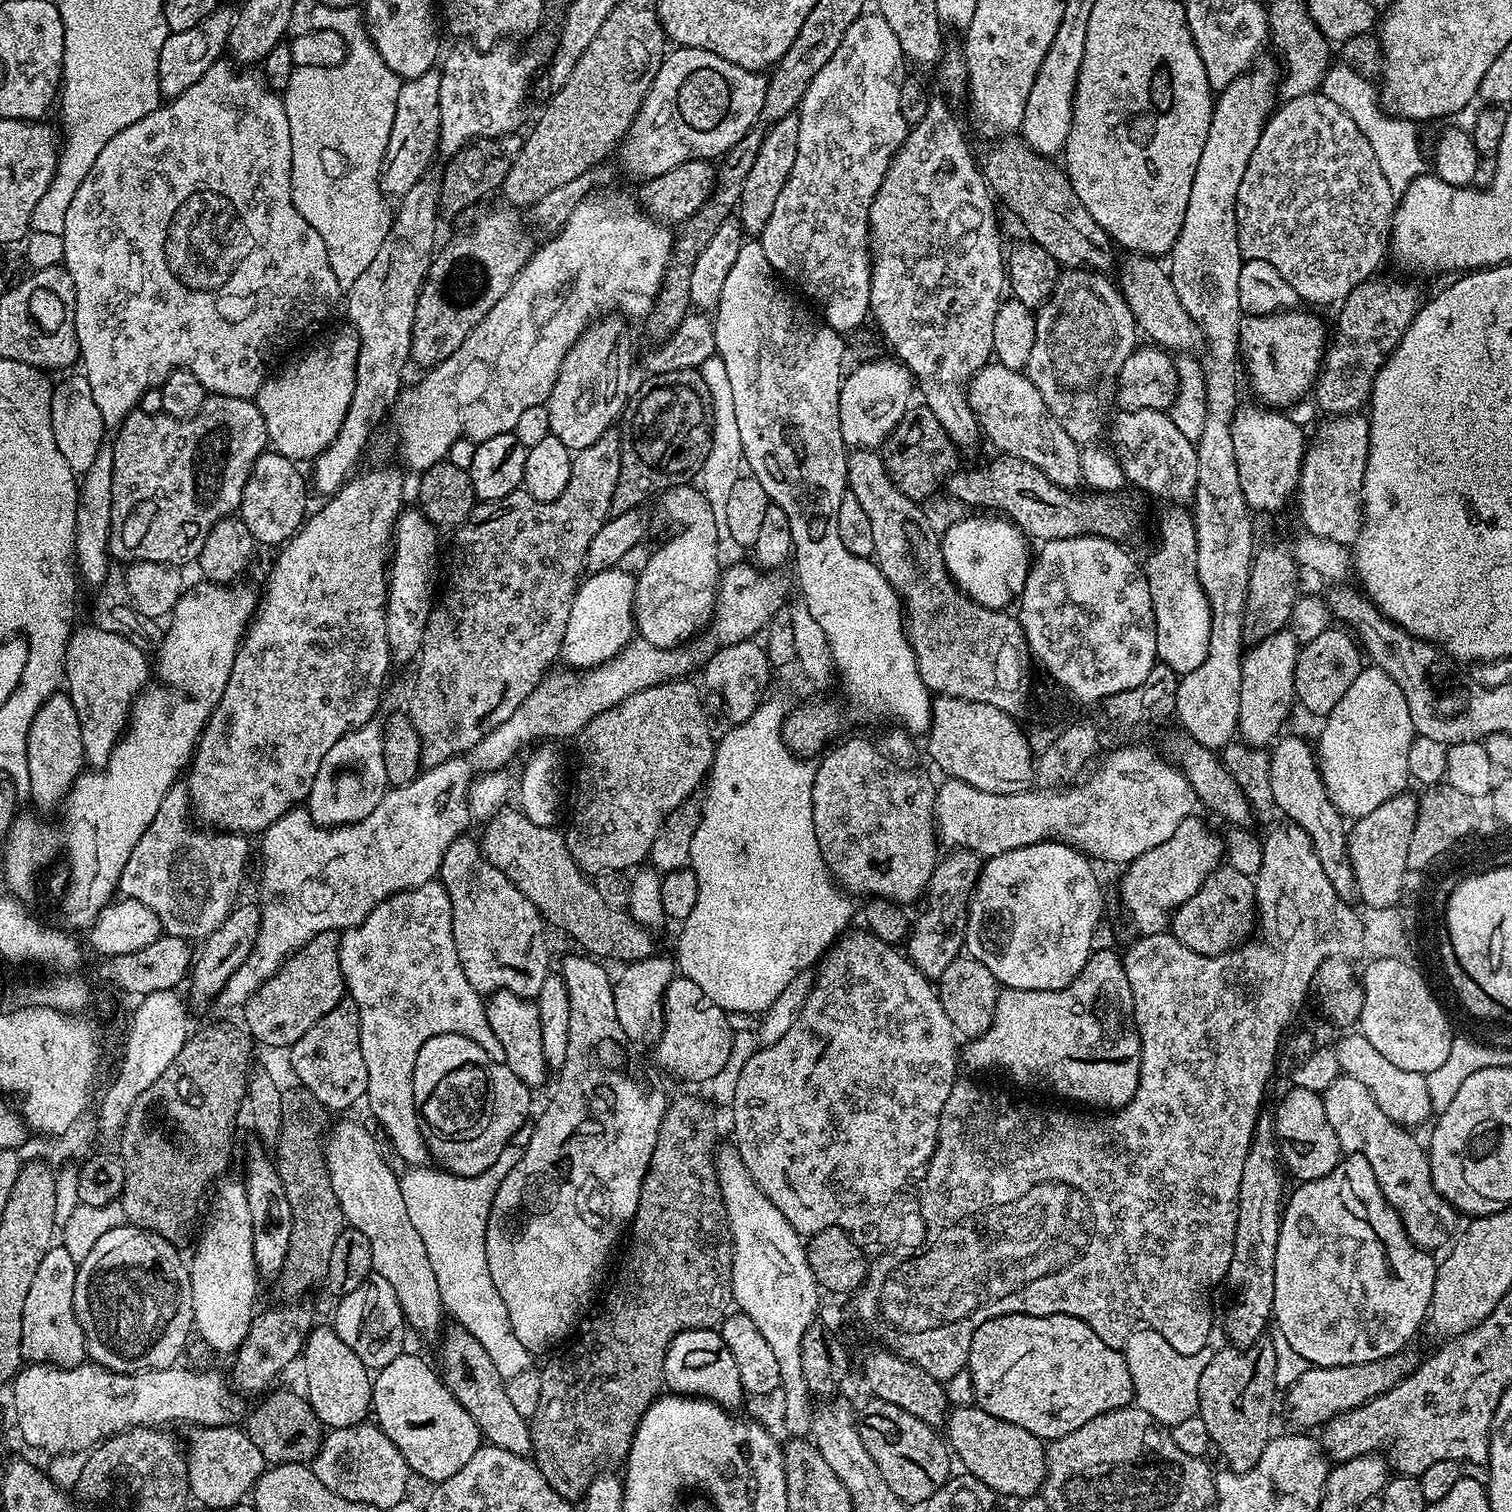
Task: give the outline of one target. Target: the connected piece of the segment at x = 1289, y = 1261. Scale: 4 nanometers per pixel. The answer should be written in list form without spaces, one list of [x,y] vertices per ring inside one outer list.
[[[1278,1236],[1276,1247],[1276,1271],[1274,1272],[1274,1317],[1275,1327],[1280,1327],[1282,1340],[1291,1346],[1295,1353],[1306,1358],[1309,1366],[1350,1366],[1362,1362],[1374,1362],[1395,1352],[1403,1352],[1409,1347],[1412,1335],[1425,1323],[1429,1308],[1432,1307],[1434,1282],[1438,1260],[1431,1251],[1418,1248],[1409,1236]]]

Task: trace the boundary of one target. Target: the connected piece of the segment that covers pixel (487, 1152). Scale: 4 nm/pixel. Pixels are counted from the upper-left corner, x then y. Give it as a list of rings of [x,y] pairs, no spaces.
[[[457,1032],[438,1034],[418,1050],[418,1062],[414,1062],[414,1102],[420,1113],[426,1147],[433,1157],[445,1160],[447,1171],[453,1176],[477,1176],[494,1162],[508,1144],[513,1143],[516,1131],[524,1124],[532,1108],[533,1093],[514,1074],[507,1063],[496,1060],[478,1042]]]

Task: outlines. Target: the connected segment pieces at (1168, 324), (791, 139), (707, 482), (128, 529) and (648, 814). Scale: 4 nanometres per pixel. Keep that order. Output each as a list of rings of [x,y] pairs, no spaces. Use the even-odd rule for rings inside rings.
[[[1134,254],[1127,258],[1118,287],[1135,318],[1137,329],[1152,339],[1149,341],[1155,345],[1172,352],[1190,352],[1194,350],[1192,348],[1198,348],[1202,340],[1200,329],[1178,302],[1169,271],[1165,267],[1163,270],[1155,257]]]
[[[792,113],[769,125],[765,131],[758,156],[756,156],[750,173],[746,176],[741,198],[736,205],[737,219],[741,224],[741,229],[747,235],[758,236],[770,220],[771,211],[774,210],[775,203],[778,202],[778,195],[781,194],[782,187],[790,176],[795,155],[798,154],[799,122],[799,115]]]
[[[714,355],[701,365],[698,371],[702,374],[706,390],[710,390],[712,399],[712,445],[710,454],[706,454],[706,462],[698,473],[698,480],[701,480],[699,483],[702,485],[706,502],[710,502],[710,514],[714,514],[714,522],[724,526],[730,494],[733,493],[734,484],[742,477],[742,469],[745,467],[742,437],[738,431],[738,418],[734,414],[734,393],[730,387],[730,378],[726,374],[726,362]]]
[[[209,395],[205,399],[202,410],[197,416],[190,420],[179,420],[173,416],[157,414],[155,411],[143,412],[137,410],[120,423],[117,440],[111,441],[112,457],[114,458],[114,470],[112,471],[112,501],[110,502],[110,538],[108,539],[108,551],[113,557],[116,556],[120,562],[135,562],[145,560],[146,562],[158,562],[159,564],[170,564],[173,566],[185,566],[191,562],[199,561],[202,546],[206,546],[206,534],[222,518],[233,515],[239,509],[242,502],[242,490],[248,481],[250,470],[257,458],[269,447],[268,431],[266,422],[258,410],[255,399],[243,400],[242,398],[230,398],[229,396]]]
[[[688,678],[667,680],[664,684],[650,686],[646,690],[638,690],[636,694],[630,694],[622,702],[610,706],[608,710],[602,710],[602,714],[595,716],[592,721],[575,737],[576,752],[580,755],[580,765],[576,768],[576,809],[572,812],[572,825],[564,832],[564,841],[568,843],[570,854],[576,865],[586,874],[592,872],[616,872],[619,868],[635,869],[643,865],[649,859],[652,843],[658,834],[658,830],[666,822],[666,818],[679,804],[689,799],[696,787],[703,785],[709,779],[712,764],[716,758],[717,741],[712,740],[712,732],[708,729],[708,720],[704,717],[704,704],[700,701],[701,689],[692,685]]]

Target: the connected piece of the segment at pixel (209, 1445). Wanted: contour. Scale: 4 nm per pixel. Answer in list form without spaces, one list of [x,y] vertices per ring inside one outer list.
[[[223,1424],[217,1428],[196,1426],[186,1444],[188,1461],[188,1491],[193,1501],[208,1508],[223,1510],[226,1506],[241,1503],[251,1493],[258,1478],[266,1470],[262,1450],[254,1446],[243,1427]]]

